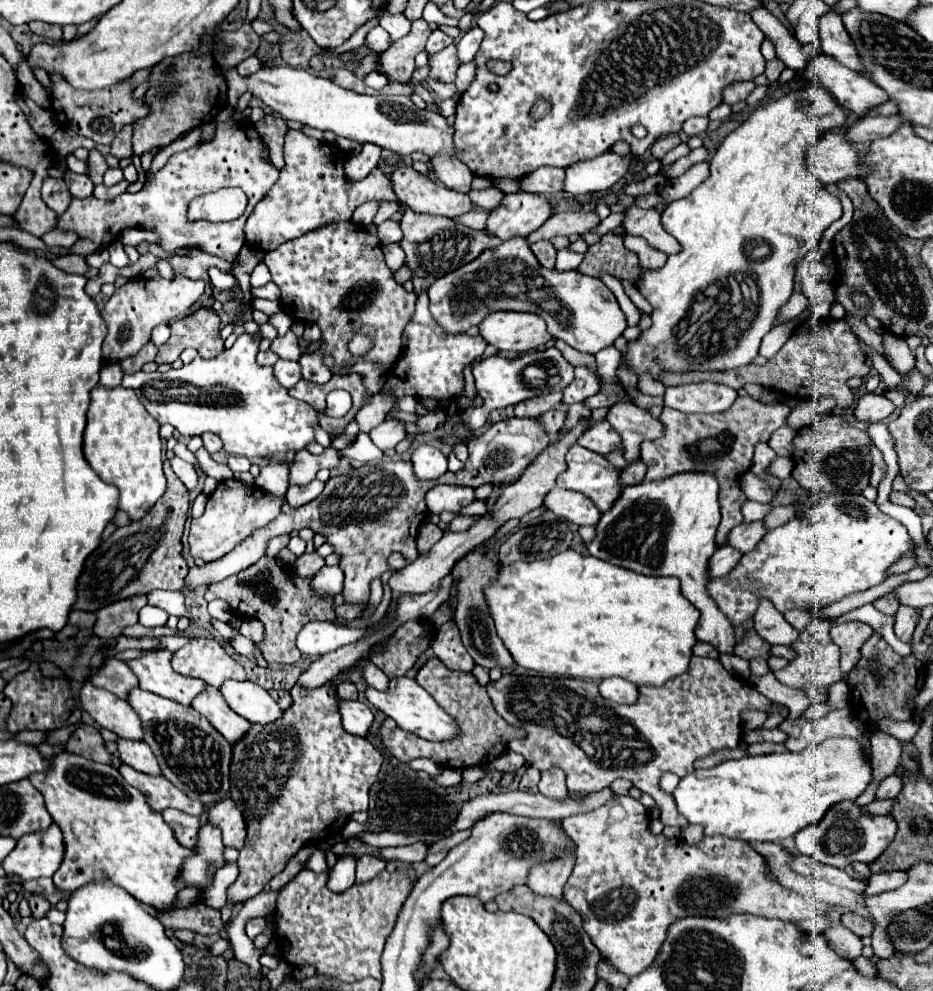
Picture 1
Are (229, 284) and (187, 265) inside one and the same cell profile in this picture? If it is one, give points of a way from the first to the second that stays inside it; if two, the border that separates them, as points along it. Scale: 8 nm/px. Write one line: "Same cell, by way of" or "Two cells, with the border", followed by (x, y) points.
Two cells, with the border (209, 285), (209, 268), (217, 267), (221, 271), (232, 273)

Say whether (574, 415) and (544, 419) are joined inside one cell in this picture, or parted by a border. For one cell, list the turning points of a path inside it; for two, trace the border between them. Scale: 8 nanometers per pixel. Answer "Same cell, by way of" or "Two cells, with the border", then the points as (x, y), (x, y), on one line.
Two cells, with the border (557, 439), (558, 433), (564, 427), (564, 421), (566, 420), (566, 415), (568, 414), (565, 407)

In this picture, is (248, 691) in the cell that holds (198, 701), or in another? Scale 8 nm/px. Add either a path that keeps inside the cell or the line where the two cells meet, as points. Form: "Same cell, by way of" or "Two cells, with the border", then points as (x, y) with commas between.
Two cells, with the border (219, 689), (225, 702), (239, 716), (242, 716), (251, 723)

